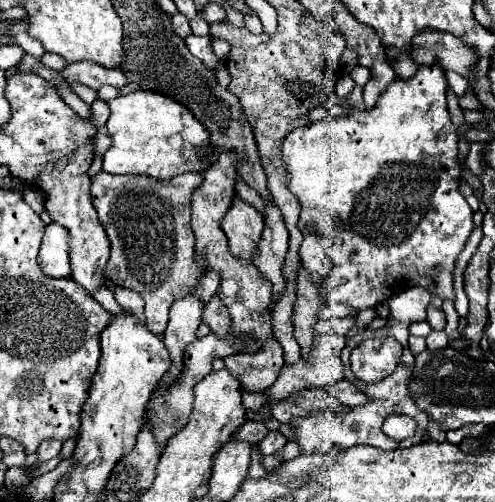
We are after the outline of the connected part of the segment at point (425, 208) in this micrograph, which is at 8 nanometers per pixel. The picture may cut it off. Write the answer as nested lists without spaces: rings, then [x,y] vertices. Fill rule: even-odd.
[[[420,66],[418,72],[408,78],[394,78],[384,94],[376,100],[376,106],[372,110],[356,110],[348,116],[326,116],[318,122],[300,126],[296,130],[292,130],[284,144],[282,144],[282,156],[290,174],[290,190],[294,194],[298,194],[298,202],[302,206],[316,208],[326,216],[326,224],[322,224],[326,228],[326,245],[334,246],[328,252],[330,264],[332,264],[332,272],[328,274],[328,278],[322,284],[322,294],[326,304],[346,304],[352,308],[354,312],[362,312],[366,308],[376,308],[378,304],[386,302],[388,298],[392,298],[394,294],[404,292],[408,286],[426,286],[432,294],[440,296],[440,298],[452,298],[454,300],[454,290],[452,290],[452,272],[456,266],[456,258],[458,254],[464,250],[464,244],[474,228],[472,224],[472,208],[468,206],[468,202],[464,200],[464,196],[460,194],[460,166],[458,166],[458,132],[456,126],[452,124],[450,116],[448,116],[448,108],[446,108],[446,88],[448,88],[448,80],[446,74],[440,66]],[[328,122],[328,132],[322,132],[322,124]]]

